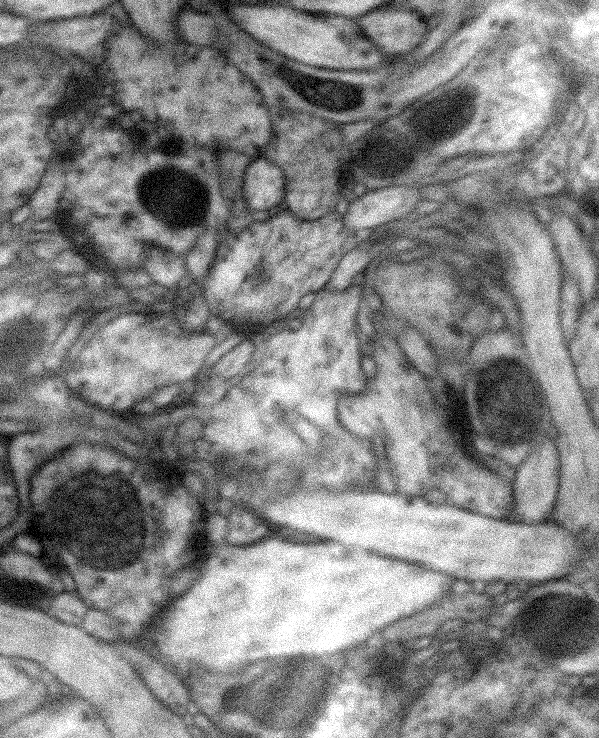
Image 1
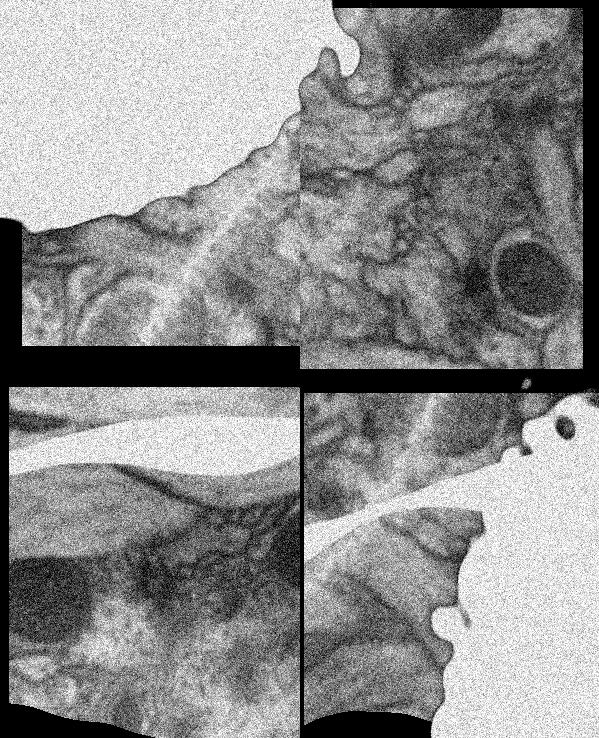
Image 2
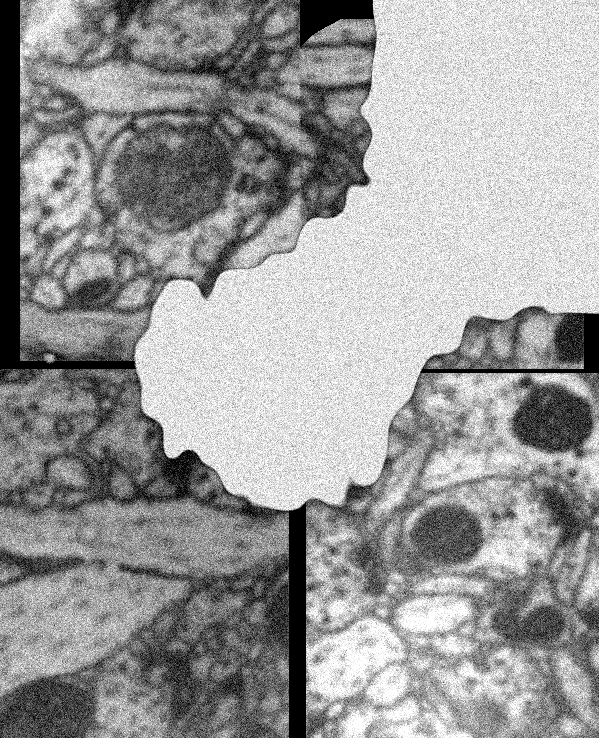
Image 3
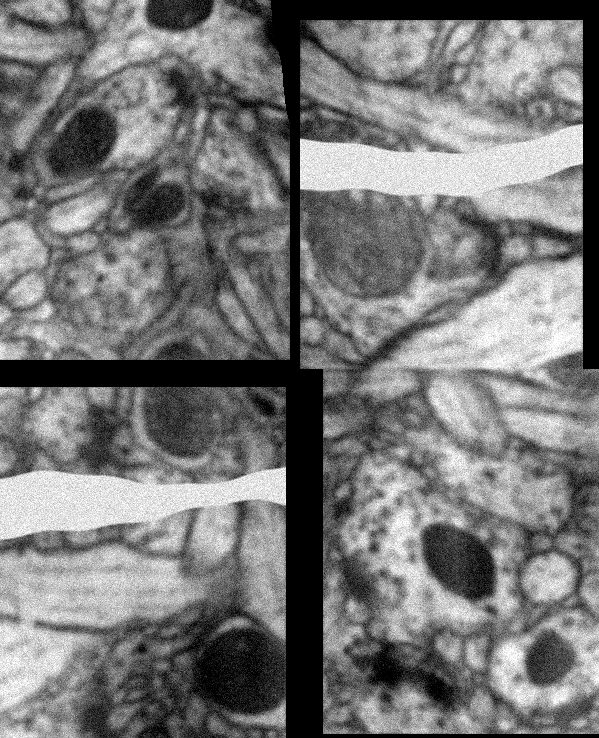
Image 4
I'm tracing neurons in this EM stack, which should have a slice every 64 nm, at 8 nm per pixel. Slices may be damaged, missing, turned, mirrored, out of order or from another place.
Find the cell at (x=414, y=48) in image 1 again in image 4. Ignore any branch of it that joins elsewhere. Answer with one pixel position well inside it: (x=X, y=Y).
(x=41, y=8)

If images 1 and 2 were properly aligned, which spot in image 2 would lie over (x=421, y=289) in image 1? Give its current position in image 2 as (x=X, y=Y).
(x=467, y=195)

